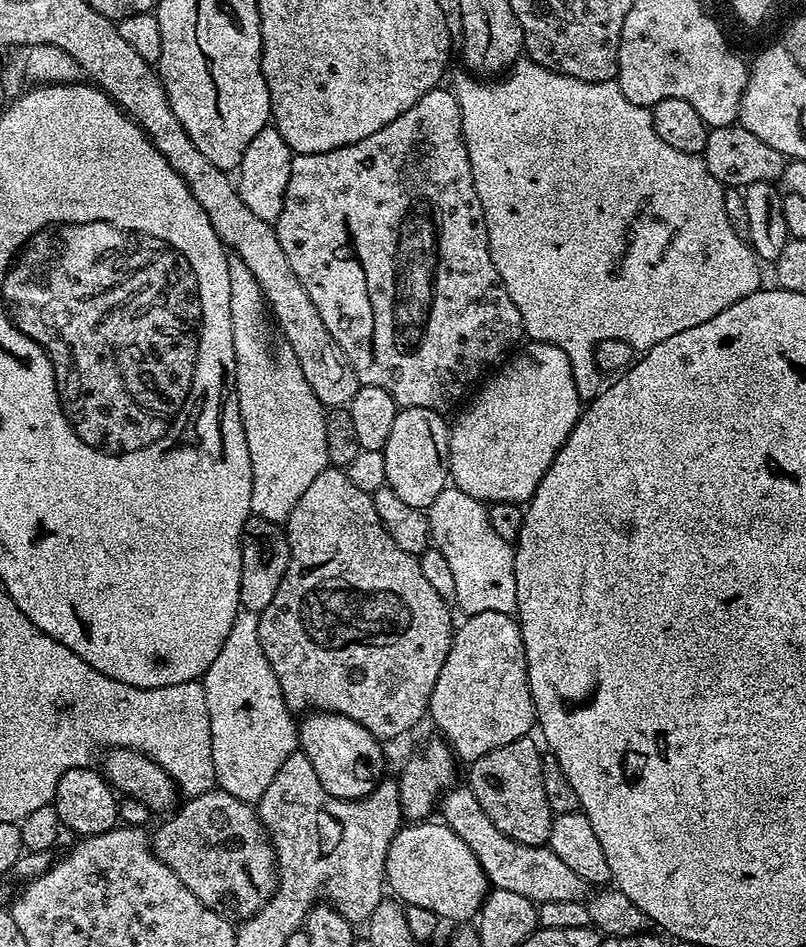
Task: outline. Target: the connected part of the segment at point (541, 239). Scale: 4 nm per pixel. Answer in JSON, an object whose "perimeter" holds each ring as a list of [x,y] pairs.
{"perimeter":[[[527,58],[517,60],[499,78],[489,80],[477,78],[464,70],[459,71],[451,73],[450,90],[460,107],[462,134],[470,158],[470,170],[474,174],[474,190],[478,190],[478,202],[482,202],[482,214],[486,218],[490,258],[510,298],[514,298],[518,314],[522,314],[524,336],[532,342],[558,346],[558,350],[570,358],[574,386],[578,386],[581,401],[591,402],[601,391],[602,373],[596,366],[596,345],[604,340],[621,340],[637,353],[643,354],[649,348],[658,346],[658,342],[666,342],[666,338],[682,334],[682,330],[690,330],[690,326],[702,326],[702,322],[710,322],[714,314],[722,314],[722,310],[734,306],[734,302],[760,291],[762,264],[752,251],[751,244],[736,233],[734,226],[730,226],[730,218],[726,218],[725,185],[719,184],[714,174],[710,174],[700,156],[674,150],[674,146],[662,142],[652,125],[651,111],[631,104],[615,80],[586,82],[561,72],[552,72]]]}

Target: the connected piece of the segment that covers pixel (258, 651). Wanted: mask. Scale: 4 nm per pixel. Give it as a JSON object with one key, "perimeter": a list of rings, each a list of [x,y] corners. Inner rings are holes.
{"perimeter":[[[240,611],[226,642],[222,642],[222,650],[218,650],[218,658],[210,662],[202,677],[206,710],[210,710],[216,787],[251,804],[259,803],[282,762],[298,748],[298,724],[282,698],[270,662],[266,662],[258,638],[259,621],[257,613]]]}

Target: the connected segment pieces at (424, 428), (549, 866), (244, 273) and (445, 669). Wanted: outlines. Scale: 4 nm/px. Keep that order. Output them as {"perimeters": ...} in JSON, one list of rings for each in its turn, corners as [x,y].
{"perimeters":[[[[400,408],[394,418],[390,438],[386,438],[387,487],[398,494],[410,506],[427,509],[442,494],[449,483],[448,455],[450,454],[449,421],[441,413],[429,408]]],[[[453,786],[443,793],[442,806],[444,804],[443,823],[447,824],[470,850],[474,850],[474,858],[482,866],[482,870],[488,878],[489,885],[492,888],[501,888],[502,890],[511,890],[513,894],[522,894],[522,898],[530,898],[538,906],[546,902],[574,902],[583,901],[589,895],[590,885],[558,854],[554,854],[552,849],[547,846],[526,846],[522,842],[514,842],[478,806],[478,798],[474,798],[472,789],[467,786]]],[[[232,254],[229,255],[228,265],[230,266],[230,326],[234,326],[234,358],[236,359],[236,397],[240,407],[242,426],[246,434],[246,446],[250,450],[250,470],[252,471],[250,506],[252,507],[252,515],[283,525],[294,510],[294,506],[298,506],[298,498],[302,498],[302,493],[310,487],[310,482],[314,482],[314,478],[318,478],[318,474],[322,474],[322,470],[329,467],[326,442],[326,409],[322,401],[314,394],[310,382],[306,382],[306,374],[302,374],[302,366],[298,366],[298,358],[294,358],[294,350],[290,350],[287,346],[280,346],[277,352],[272,349],[272,344],[268,341],[268,328],[264,325],[264,316],[266,320],[264,295],[260,293],[258,282],[250,274],[246,262],[242,262],[242,258]]],[[[486,610],[486,614],[464,616],[461,621],[452,633],[450,654],[442,662],[438,682],[434,682],[428,716],[444,731],[443,739],[453,753],[461,761],[471,762],[482,758],[482,754],[490,754],[490,750],[498,750],[498,746],[506,746],[506,742],[529,735],[536,724],[536,707],[530,694],[526,646],[522,642],[519,619],[515,615],[498,614],[498,610]]]]}

